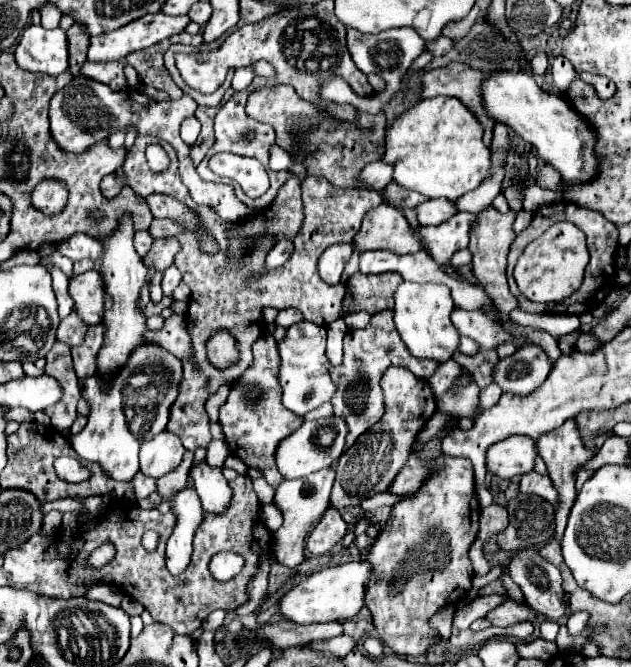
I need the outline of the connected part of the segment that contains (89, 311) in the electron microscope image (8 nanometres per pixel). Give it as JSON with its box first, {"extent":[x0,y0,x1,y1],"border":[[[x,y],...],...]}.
{"extent":[68,269,106,325],"border":[[[90,269],[82,275],[76,275],[68,289],[82,321],[88,325],[102,323],[106,311],[102,297],[102,275],[98,275],[96,269]]]}

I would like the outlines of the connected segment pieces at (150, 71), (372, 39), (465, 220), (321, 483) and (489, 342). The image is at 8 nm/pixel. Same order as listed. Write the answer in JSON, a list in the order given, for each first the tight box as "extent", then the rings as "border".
[{"extent":[126,41,182,99],"border":[[[162,41],[146,51],[134,51],[130,55],[126,55],[126,63],[132,65],[138,71],[138,77],[144,85],[156,87],[166,91],[172,99],[180,99],[182,97],[182,89],[170,79],[168,69],[164,67],[164,53],[168,49],[170,41]]]},{"extent":[348,27,424,97],"border":[[[400,27],[400,29],[388,29],[378,35],[362,35],[360,31],[348,29],[348,51],[352,55],[352,61],[364,75],[380,75],[388,87],[384,95],[394,97],[402,85],[402,77],[406,75],[408,67],[412,61],[424,53],[424,39],[410,27]]]},{"extent":[422,213,478,265],"border":[[[458,213],[452,219],[448,219],[442,225],[436,227],[422,227],[422,239],[426,241],[426,249],[430,257],[444,265],[450,261],[450,257],[458,249],[466,249],[470,241],[470,233],[474,229],[474,223],[478,223],[476,215],[470,213]]]},{"extent":[274,467,334,575],"border":[[[334,467],[322,469],[314,475],[308,475],[306,479],[294,479],[294,481],[282,481],[276,491],[276,507],[284,515],[282,527],[274,533],[274,553],[280,565],[288,567],[292,575],[298,575],[298,565],[304,561],[304,539],[310,531],[310,527],[322,517],[324,509],[328,507],[330,489],[334,483]]]},{"extent":[452,307,526,349],"border":[[[456,307],[452,311],[452,323],[460,331],[460,335],[474,339],[484,349],[498,347],[500,343],[506,343],[506,341],[512,341],[516,347],[526,343],[524,339],[514,339],[508,331],[502,329],[502,325],[494,323],[482,311],[466,311],[466,309]]]}]

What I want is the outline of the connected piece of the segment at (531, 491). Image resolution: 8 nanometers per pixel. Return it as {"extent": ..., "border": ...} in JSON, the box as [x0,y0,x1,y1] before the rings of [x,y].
{"extent":[518,471,558,509],"border":[[[536,471],[522,475],[520,485],[518,485],[520,493],[528,493],[528,495],[538,495],[542,499],[546,499],[554,509],[558,509],[558,491],[554,489],[554,483],[550,481],[550,477],[538,475]]]}

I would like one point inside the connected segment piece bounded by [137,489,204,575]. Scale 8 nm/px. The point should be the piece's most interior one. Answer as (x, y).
(186, 506)

